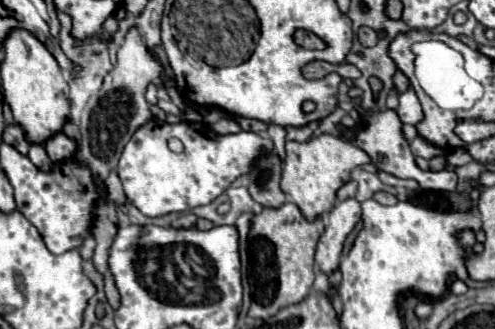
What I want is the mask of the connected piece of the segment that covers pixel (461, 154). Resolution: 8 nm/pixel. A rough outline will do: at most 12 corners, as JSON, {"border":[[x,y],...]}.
{"border":[[463,149],[447,153],[447,163],[453,167],[467,165],[471,161],[469,153]]}

